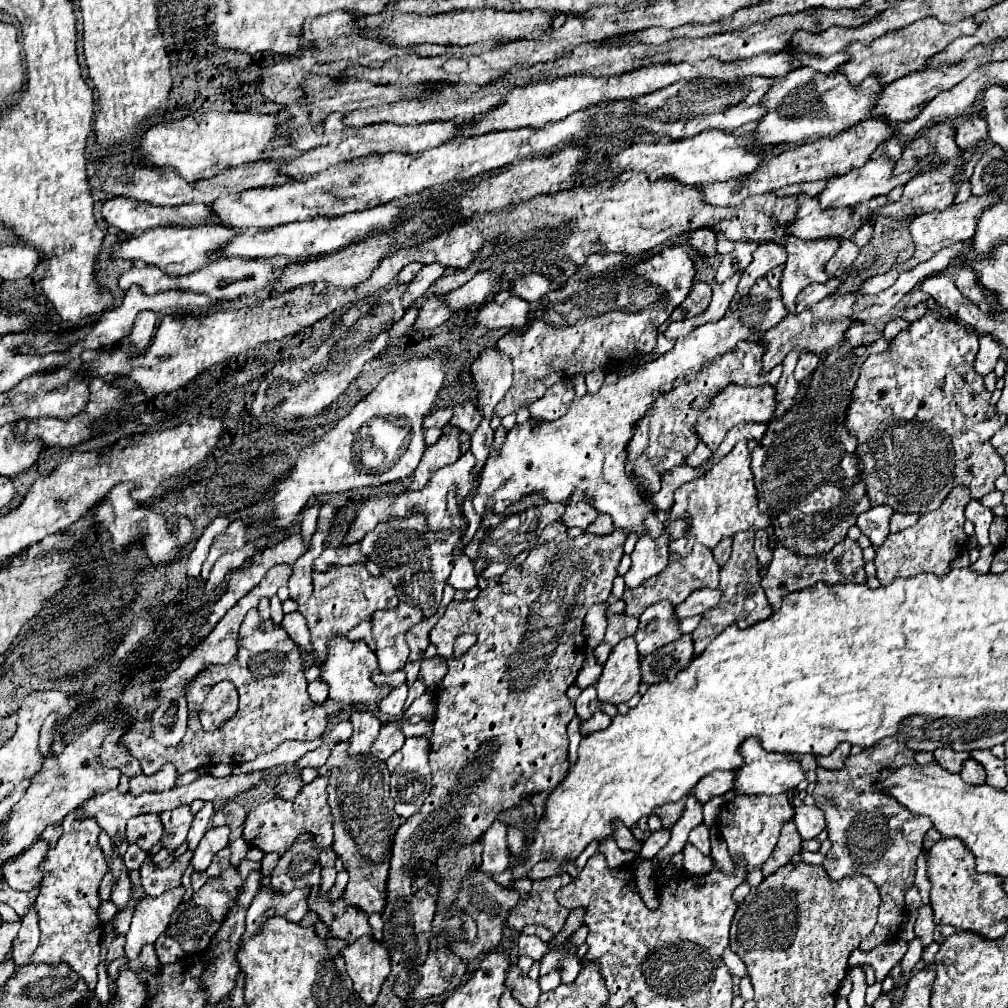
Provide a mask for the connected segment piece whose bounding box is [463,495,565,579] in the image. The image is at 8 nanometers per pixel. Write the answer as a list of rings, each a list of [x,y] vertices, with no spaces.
[[[523,497],[523,501],[517,501],[509,507],[509,511],[505,511],[505,515],[491,513],[487,515],[487,519],[483,519],[479,531],[475,533],[475,537],[463,547],[463,553],[469,555],[469,559],[475,563],[477,575],[483,579],[491,579],[501,575],[509,565],[519,565],[527,559],[531,547],[535,547],[539,535],[543,533],[543,529],[553,523],[559,521],[565,513],[565,505],[561,503],[549,503],[543,497]]]

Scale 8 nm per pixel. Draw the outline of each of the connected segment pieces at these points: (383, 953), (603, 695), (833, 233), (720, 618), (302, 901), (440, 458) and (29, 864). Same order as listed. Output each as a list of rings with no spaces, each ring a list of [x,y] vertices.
[[[361,937],[341,949],[353,989],[365,1003],[375,1003],[383,981],[391,973],[387,949],[373,937]]]
[[[627,637],[619,641],[605,667],[603,675],[597,683],[597,695],[599,701],[619,705],[627,703],[641,685],[641,671],[639,671],[639,653],[633,637]]]
[[[799,195],[797,219],[787,231],[799,239],[841,237],[849,239],[871,217],[871,203],[857,203],[853,207],[823,211],[815,197]]]
[[[743,531],[743,533],[737,533],[733,537],[733,551],[731,551],[731,557],[729,561],[723,565],[723,567],[735,567],[733,569],[733,579],[731,583],[737,585],[733,591],[733,595],[727,595],[717,607],[705,611],[701,615],[701,623],[697,625],[697,629],[693,631],[693,639],[695,639],[695,653],[701,655],[705,651],[705,647],[729,625],[739,625],[741,629],[745,627],[751,627],[763,619],[767,619],[773,609],[765,597],[765,591],[761,587],[761,575],[759,575],[759,563],[757,563],[757,555],[753,551],[753,539],[755,539],[755,531]]]
[[[263,887],[259,895],[255,895],[251,907],[247,909],[247,929],[243,939],[249,939],[255,933],[259,933],[259,927],[275,915],[299,923],[307,915],[307,895],[309,889],[305,889],[303,895],[299,895],[299,889],[291,893],[277,893],[273,889]]]
[[[449,425],[449,431],[445,435],[441,435],[441,439],[427,447],[419,467],[415,469],[415,479],[411,481],[409,489],[419,489],[421,485],[427,483],[427,479],[431,479],[431,475],[447,465],[453,465],[459,457],[461,457],[461,441],[459,441],[459,433],[461,429],[455,425]]]
[[[39,839],[27,851],[1,865],[7,883],[17,891],[31,891],[41,883],[41,859],[47,853],[47,841]]]

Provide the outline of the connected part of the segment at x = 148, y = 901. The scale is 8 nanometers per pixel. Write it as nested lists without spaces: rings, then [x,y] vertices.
[[[177,887],[171,891],[165,891],[159,897],[145,897],[131,919],[131,929],[127,933],[127,945],[125,955],[129,959],[135,959],[143,945],[155,943],[155,939],[167,931],[169,917],[177,909],[177,905],[183,901],[185,887]]]

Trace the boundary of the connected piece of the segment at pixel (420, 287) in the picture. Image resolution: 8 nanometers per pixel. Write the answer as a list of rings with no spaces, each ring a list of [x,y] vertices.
[[[433,263],[433,265],[423,267],[423,269],[417,273],[417,277],[411,281],[411,285],[409,285],[409,289],[407,289],[405,297],[403,297],[403,305],[409,307],[409,305],[411,305],[419,295],[423,295],[423,293],[431,287],[431,283],[437,281],[443,273],[445,273],[445,269],[443,269],[443,265],[439,265],[439,263]]]

